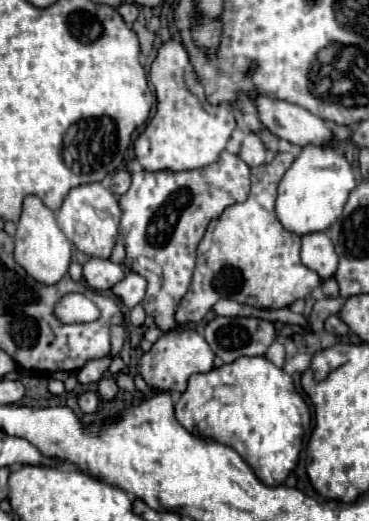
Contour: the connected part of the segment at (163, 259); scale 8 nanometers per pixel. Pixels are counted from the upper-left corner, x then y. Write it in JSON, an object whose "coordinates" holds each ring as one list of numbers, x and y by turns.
{"coordinates":[[222,151,216,163,196,171,138,171,132,175,130,189,118,199,122,209,120,239,126,247,124,263,148,281,142,305,146,315,152,315,164,333,180,331,174,313,188,291,196,263,196,249,208,223,218,219,226,207,244,203,248,191,250,167,238,155,228,151]]}

